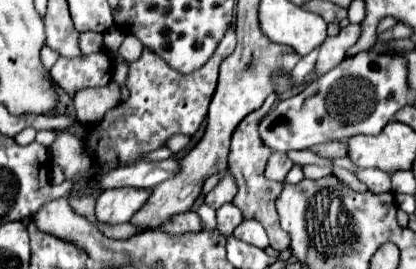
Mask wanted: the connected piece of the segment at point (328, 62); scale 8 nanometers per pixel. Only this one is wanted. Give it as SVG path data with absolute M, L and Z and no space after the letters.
M348 24L336 36L328 36L328 40L322 44L318 54L318 62L316 62L318 76L326 74L326 70L336 66L344 58L346 50L358 40L358 36L360 36L360 24Z

